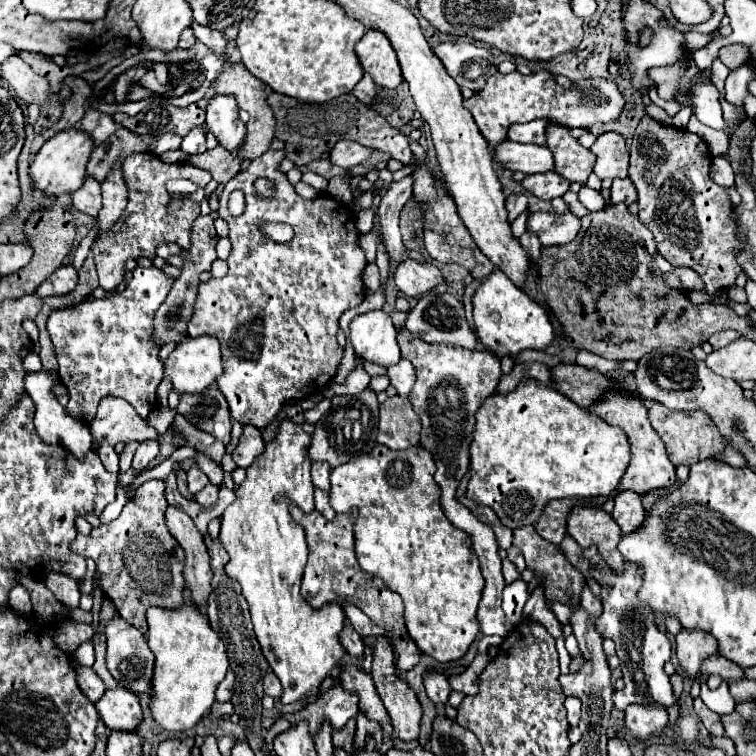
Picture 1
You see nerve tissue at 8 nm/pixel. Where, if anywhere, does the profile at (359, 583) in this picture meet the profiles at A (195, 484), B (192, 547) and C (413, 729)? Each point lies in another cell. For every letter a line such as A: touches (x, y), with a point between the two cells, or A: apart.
A: apart
B: apart
C: touches (393, 649)

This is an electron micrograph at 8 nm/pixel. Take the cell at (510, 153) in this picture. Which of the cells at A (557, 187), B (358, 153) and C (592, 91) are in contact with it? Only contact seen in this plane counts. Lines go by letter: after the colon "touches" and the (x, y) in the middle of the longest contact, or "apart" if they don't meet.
A: touches (540, 172)
B: apart
C: touches (499, 142)

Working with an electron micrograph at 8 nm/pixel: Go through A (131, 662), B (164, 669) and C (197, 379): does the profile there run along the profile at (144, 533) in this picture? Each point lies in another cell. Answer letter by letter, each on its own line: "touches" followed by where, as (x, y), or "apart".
A: touches (132, 625)
B: touches (159, 607)
C: apart

